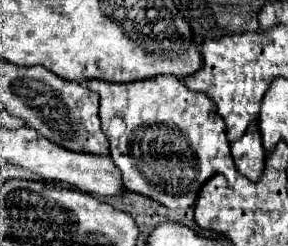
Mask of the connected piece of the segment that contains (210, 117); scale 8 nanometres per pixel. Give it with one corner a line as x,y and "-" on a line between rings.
163,75
155,79
143,79
135,83
107,83
101,79
89,79
87,87
101,97
99,119
101,129
109,139
109,153
123,175
123,183
129,191
147,195
167,209
193,207
201,185
215,173
223,173
229,183
235,183
237,167
231,157
231,143
227,139
227,127
223,119
213,111
213,99
205,93
197,93
185,87
175,75

